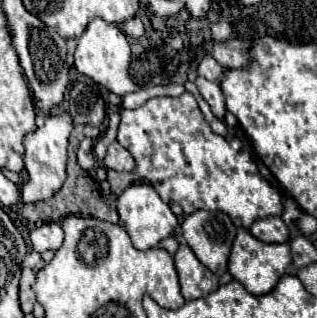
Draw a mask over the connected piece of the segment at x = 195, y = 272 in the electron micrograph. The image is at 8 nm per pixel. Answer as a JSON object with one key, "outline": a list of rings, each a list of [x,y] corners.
{"outline":[[[181,242],[179,250],[175,252],[175,268],[179,274],[179,284],[181,284],[181,294],[185,300],[195,300],[205,296],[205,292],[199,288],[199,284],[203,282],[203,278],[209,278],[213,284],[217,282],[217,278],[195,258],[193,250]]]}

